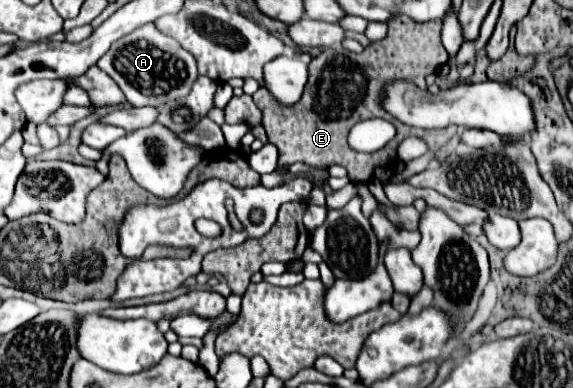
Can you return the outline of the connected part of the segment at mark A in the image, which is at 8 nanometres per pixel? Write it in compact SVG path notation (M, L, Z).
M144 24L130 34L116 40L110 50L98 60L98 68L104 70L126 94L132 106L164 106L170 100L190 94L194 80L198 78L196 60L174 38L160 34L154 24Z

